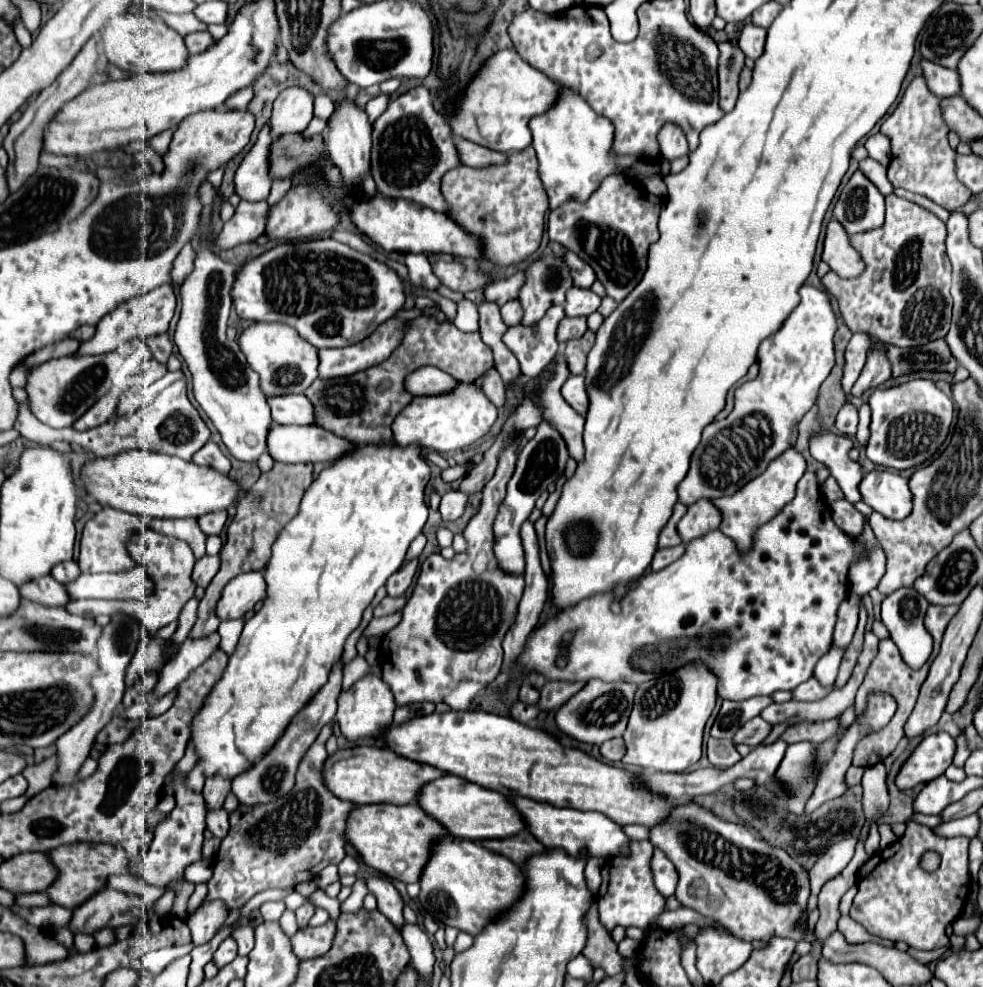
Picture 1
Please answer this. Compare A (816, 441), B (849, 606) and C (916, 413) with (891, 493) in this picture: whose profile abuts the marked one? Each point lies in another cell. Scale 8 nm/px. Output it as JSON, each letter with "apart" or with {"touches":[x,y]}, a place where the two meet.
{"A":{"touches":[859,488]},"B":"apart","C":{"touches":[888,468]}}

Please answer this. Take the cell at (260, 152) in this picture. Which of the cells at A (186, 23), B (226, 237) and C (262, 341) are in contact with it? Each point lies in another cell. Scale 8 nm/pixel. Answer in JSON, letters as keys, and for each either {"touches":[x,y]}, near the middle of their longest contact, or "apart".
{"A":"apart","B":{"touches":[253,201]},"C":"apart"}

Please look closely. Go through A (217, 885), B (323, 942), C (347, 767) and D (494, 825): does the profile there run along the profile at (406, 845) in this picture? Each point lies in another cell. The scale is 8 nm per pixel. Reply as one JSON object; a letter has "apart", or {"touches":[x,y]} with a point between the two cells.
{"A":{"touches":[345,824]},"B":"apart","C":{"touches":[385,803]},"D":{"touches":[431,817]}}

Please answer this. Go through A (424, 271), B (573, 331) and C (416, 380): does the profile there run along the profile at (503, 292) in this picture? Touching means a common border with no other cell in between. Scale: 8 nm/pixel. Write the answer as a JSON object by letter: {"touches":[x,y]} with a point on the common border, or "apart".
{"A":"apart","B":"apart","C":"apart"}

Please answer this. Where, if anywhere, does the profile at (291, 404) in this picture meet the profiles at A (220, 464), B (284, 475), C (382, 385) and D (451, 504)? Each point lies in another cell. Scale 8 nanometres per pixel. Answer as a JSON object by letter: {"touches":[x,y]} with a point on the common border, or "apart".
{"A":"apart","B":"apart","C":{"touches":[311,405]},"D":"apart"}

